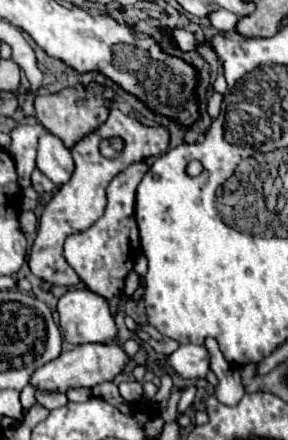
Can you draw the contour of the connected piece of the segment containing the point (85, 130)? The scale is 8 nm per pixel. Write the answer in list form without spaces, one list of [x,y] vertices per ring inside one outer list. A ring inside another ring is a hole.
[[[90,84],[84,92],[74,92],[74,90],[62,90],[58,94],[48,94],[48,96],[36,96],[34,98],[34,110],[38,122],[54,136],[58,136],[68,148],[72,148],[78,140],[84,136],[96,132],[108,118],[108,110],[102,106],[104,100],[112,98],[112,90],[100,88],[96,84]]]

